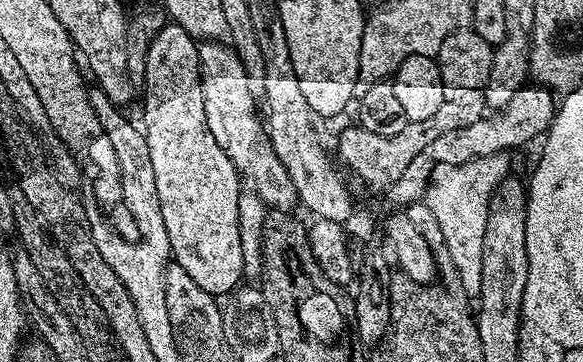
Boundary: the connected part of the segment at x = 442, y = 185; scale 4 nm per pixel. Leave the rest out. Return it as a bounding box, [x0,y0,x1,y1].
[423,153,510,296]

